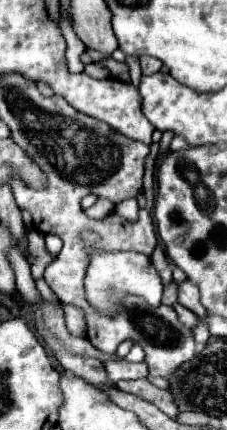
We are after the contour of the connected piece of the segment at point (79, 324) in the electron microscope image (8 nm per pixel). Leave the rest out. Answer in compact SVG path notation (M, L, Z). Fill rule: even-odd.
M62 304L62 308L64 308L66 328L70 328L70 332L76 334L76 336L84 336L84 334L86 334L84 312L80 312L78 306L70 306L70 304Z

